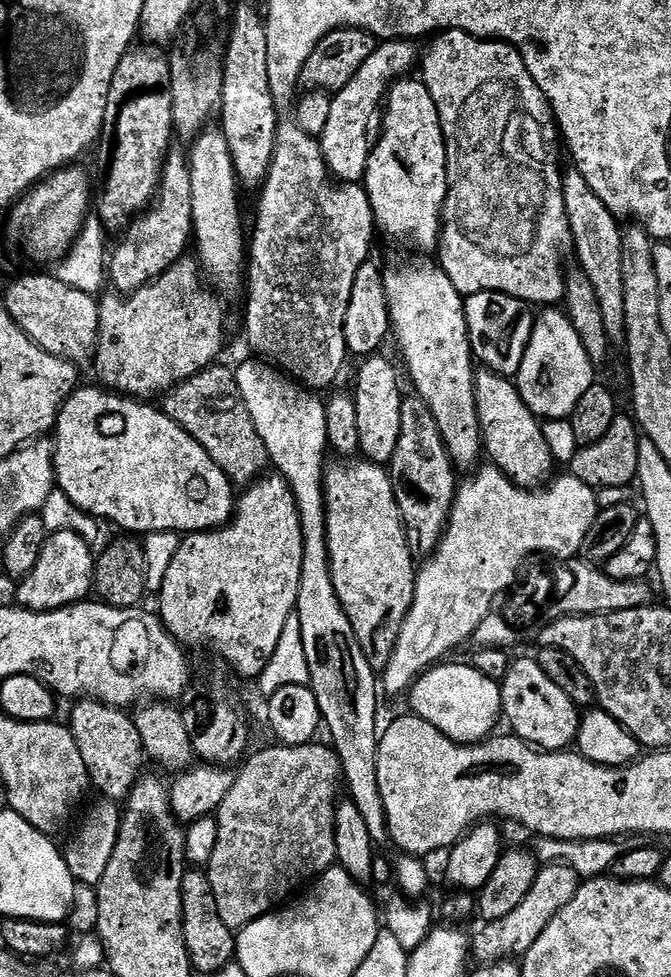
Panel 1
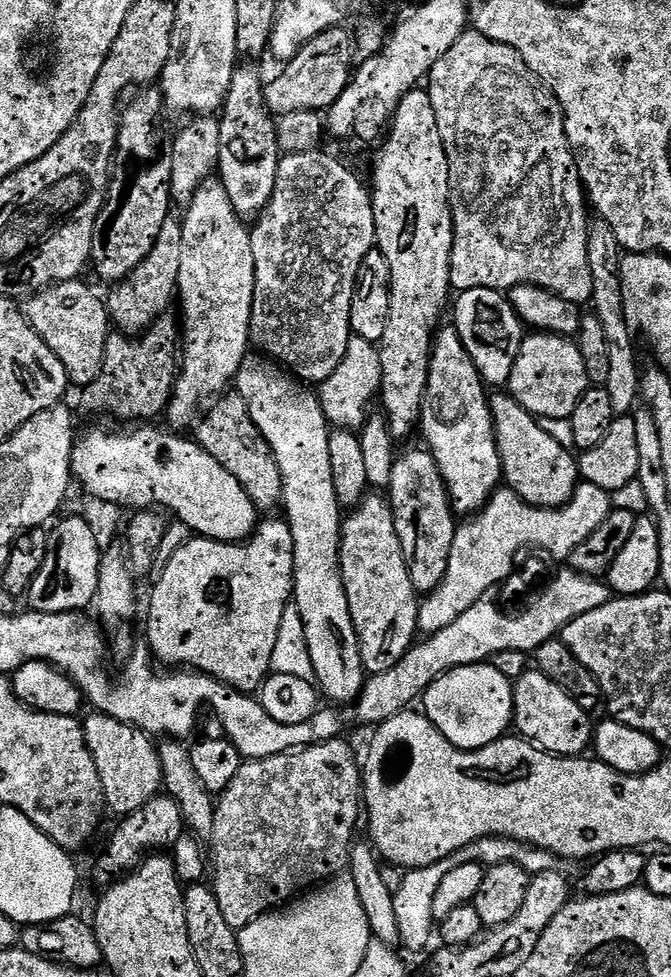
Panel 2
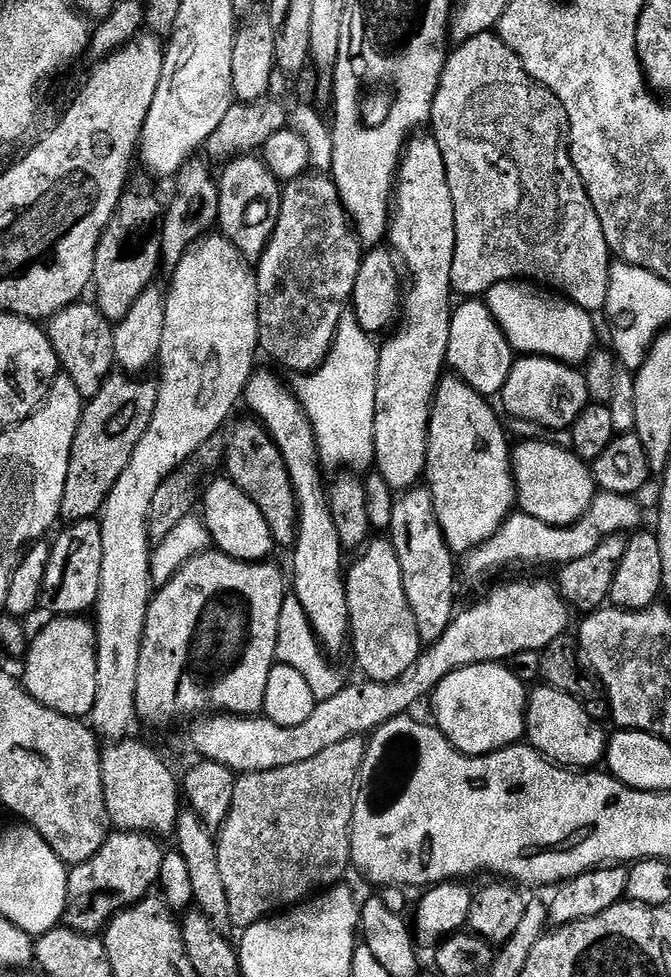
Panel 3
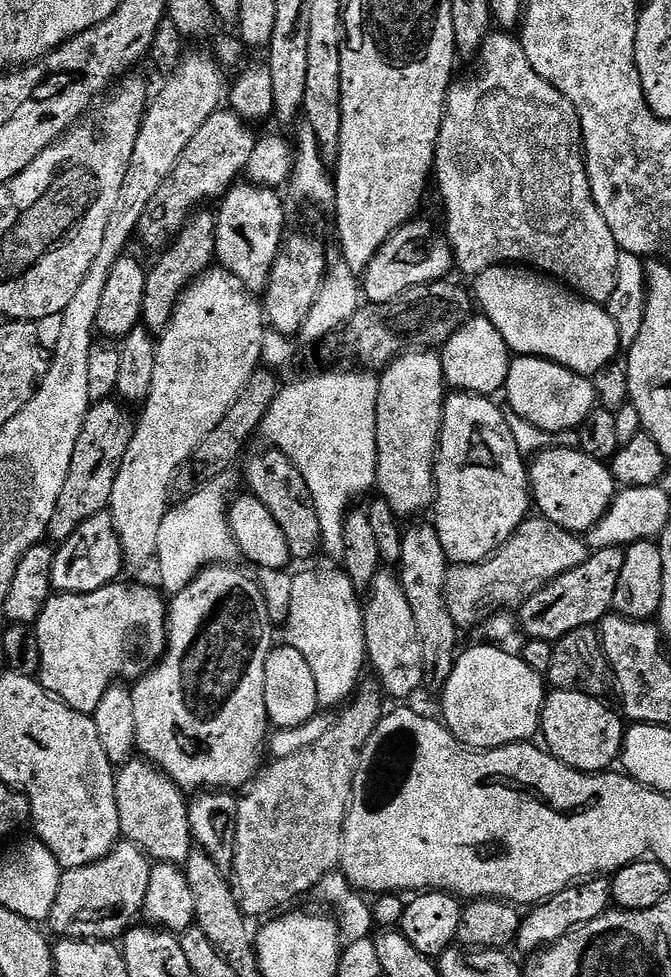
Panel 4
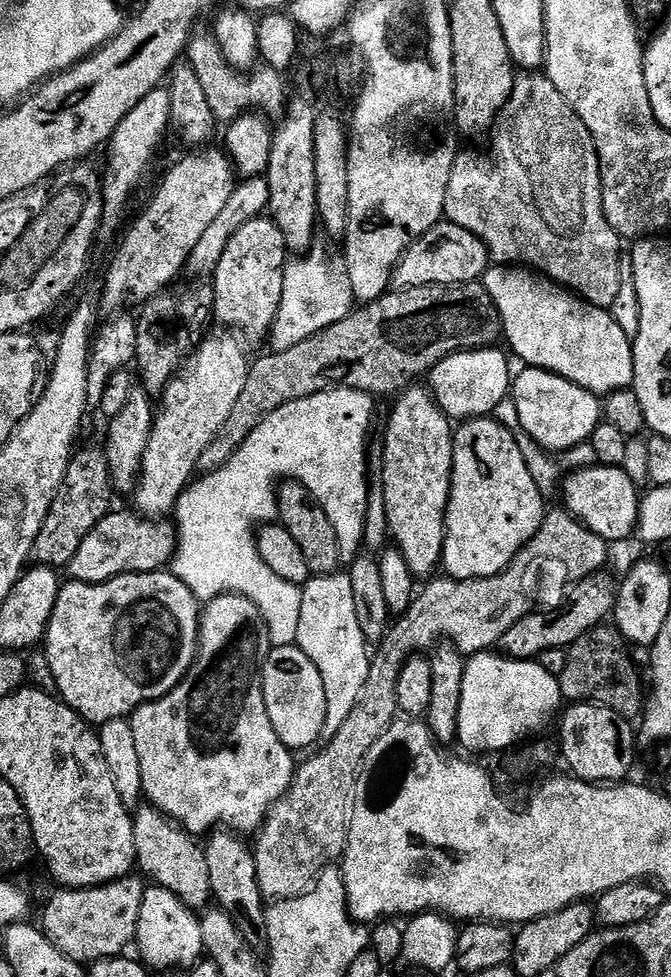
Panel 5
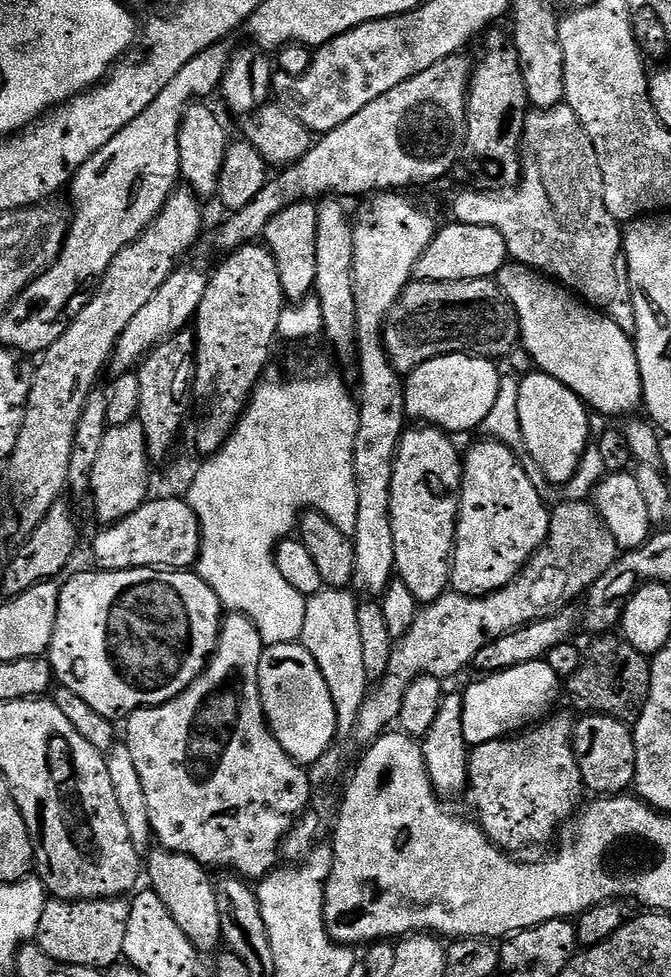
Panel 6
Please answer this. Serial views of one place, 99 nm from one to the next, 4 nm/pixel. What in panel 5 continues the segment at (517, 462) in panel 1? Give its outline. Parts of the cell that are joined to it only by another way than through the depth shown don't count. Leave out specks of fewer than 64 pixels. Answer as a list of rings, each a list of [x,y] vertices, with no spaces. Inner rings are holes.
[[[591,467],[584,468],[573,476],[563,477],[563,507],[603,540],[615,542],[626,539],[628,535],[631,537],[636,531],[636,522],[640,517],[641,489],[621,467]]]

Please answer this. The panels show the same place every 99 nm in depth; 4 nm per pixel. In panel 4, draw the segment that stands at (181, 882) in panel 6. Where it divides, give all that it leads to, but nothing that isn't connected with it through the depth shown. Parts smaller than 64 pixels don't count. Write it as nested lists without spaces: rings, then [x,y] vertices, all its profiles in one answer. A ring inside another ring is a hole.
[[[133,758],[116,774],[116,797],[118,798],[118,822],[120,834],[131,844],[136,844],[148,857],[158,864],[183,866],[194,850],[194,841],[188,821],[189,801],[185,793],[172,783],[159,768],[153,768],[143,758]]]

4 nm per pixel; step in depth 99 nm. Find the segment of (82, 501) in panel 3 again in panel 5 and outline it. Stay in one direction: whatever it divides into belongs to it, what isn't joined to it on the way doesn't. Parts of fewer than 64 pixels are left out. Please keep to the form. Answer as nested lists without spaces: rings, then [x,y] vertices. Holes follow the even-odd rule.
[[[103,447],[82,448],[68,463],[66,478],[46,514],[46,522],[42,522],[42,530],[38,530],[38,538],[34,538],[31,559],[45,568],[67,569],[74,554],[78,554],[78,546],[82,546],[82,538],[86,538],[113,507],[114,489]]]

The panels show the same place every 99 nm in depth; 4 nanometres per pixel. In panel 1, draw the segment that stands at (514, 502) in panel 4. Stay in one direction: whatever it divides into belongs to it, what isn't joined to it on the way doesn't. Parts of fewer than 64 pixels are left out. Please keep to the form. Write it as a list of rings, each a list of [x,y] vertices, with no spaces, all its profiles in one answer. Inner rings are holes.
[[[416,254],[412,264],[383,269],[388,322],[391,335],[396,336],[400,356],[408,367],[415,395],[421,396],[438,422],[453,465],[463,470],[482,456],[480,423],[474,402],[474,382],[477,367],[474,365],[472,343],[468,337],[468,323],[464,313],[465,297],[454,290],[454,282],[446,278],[439,263],[428,261],[424,254]]]

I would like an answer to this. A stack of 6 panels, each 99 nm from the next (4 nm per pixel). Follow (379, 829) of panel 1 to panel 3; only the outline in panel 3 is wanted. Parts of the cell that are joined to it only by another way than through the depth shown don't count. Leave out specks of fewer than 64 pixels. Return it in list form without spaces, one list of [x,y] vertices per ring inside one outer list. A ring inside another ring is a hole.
[[[261,370],[253,371],[252,377],[248,380],[248,385],[244,387],[244,395],[242,397],[243,403],[246,405],[248,403],[248,408],[253,412],[255,419],[259,421],[263,427],[268,429],[270,435],[272,435],[272,440],[278,446],[278,450],[282,454],[282,458],[286,462],[286,470],[290,474],[290,480],[295,488],[296,494],[296,508],[298,515],[298,527],[296,529],[296,543],[291,549],[290,555],[292,555],[292,576],[296,579],[296,588],[294,588],[294,594],[300,602],[302,602],[302,608],[306,610],[308,614],[308,620],[312,623],[312,629],[316,631],[316,639],[320,641],[325,653],[333,654],[332,652],[340,652],[343,648],[347,649],[350,644],[350,625],[348,623],[348,603],[346,602],[346,586],[344,585],[346,579],[346,560],[344,564],[344,559],[346,559],[346,553],[344,548],[338,542],[338,526],[334,526],[334,514],[330,512],[330,502],[328,501],[329,489],[326,487],[326,482],[324,486],[324,476],[325,473],[322,471],[322,465],[320,462],[320,451],[316,445],[316,434],[312,429],[312,422],[308,417],[304,405],[300,403],[300,397],[287,383],[280,381],[278,377],[272,372],[260,372]]]

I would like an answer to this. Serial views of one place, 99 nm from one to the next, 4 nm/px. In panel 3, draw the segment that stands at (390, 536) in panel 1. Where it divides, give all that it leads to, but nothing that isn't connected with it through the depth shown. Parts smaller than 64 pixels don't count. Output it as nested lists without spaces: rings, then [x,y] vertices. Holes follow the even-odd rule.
[[[369,539],[362,551],[351,561],[346,572],[346,602],[348,603],[348,623],[350,625],[350,648],[356,651],[356,660],[367,679],[383,684],[395,684],[402,674],[406,674],[416,663],[422,651],[418,622],[414,622],[414,610],[406,598],[406,586],[402,586],[402,562],[394,550],[391,539]]]

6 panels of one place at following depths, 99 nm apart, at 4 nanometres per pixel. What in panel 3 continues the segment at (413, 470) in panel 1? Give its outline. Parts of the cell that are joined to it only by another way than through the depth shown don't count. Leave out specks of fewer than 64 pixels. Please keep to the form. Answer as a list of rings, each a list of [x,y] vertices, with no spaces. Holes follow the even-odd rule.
[[[417,486],[396,496],[390,539],[398,554],[398,562],[402,562],[402,586],[406,586],[406,598],[410,602],[410,610],[414,610],[414,622],[418,622],[420,643],[427,646],[438,642],[438,638],[442,638],[442,634],[446,634],[446,630],[452,625],[452,618],[458,611],[458,560],[448,549],[448,543],[442,534],[431,488]]]

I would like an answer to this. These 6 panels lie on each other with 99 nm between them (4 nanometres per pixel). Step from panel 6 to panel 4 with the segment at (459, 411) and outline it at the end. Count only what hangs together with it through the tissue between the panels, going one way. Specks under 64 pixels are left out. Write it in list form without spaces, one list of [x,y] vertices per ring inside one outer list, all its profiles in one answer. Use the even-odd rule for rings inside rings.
[[[483,314],[473,315],[472,319],[444,343],[439,353],[444,371],[444,382],[449,389],[460,394],[495,397],[496,391],[503,389],[508,382],[510,349],[498,334],[498,330]]]

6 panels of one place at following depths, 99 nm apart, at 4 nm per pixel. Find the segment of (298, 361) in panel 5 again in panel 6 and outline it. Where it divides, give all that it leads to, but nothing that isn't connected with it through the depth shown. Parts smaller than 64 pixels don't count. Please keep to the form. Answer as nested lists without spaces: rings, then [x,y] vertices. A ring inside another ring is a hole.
[[[413,279],[408,289],[398,298],[390,310],[388,320],[384,323],[384,348],[392,359],[396,371],[401,374],[412,372],[422,362],[446,354],[466,354],[481,356],[487,360],[499,361],[499,356],[508,358],[511,352],[521,343],[520,319],[514,306],[497,286],[495,279],[459,280],[458,282],[430,282]]]

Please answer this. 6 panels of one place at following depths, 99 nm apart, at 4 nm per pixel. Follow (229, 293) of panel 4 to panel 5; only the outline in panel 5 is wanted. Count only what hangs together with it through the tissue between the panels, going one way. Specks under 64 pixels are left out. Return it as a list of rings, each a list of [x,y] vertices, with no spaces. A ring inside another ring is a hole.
[[[228,330],[220,331],[224,332],[216,332],[213,336],[208,334],[201,339],[192,355],[184,361],[183,368],[166,386],[163,396],[159,397],[158,411],[152,421],[150,440],[146,442],[146,454],[142,454],[140,479],[136,481],[134,493],[135,511],[145,518],[164,518],[175,509],[178,498],[197,475],[202,450],[210,446],[214,434],[218,434],[218,429],[226,422],[226,418],[230,418],[230,410],[234,410],[234,402],[238,402],[242,386],[246,386],[250,356],[244,353],[239,335]]]

